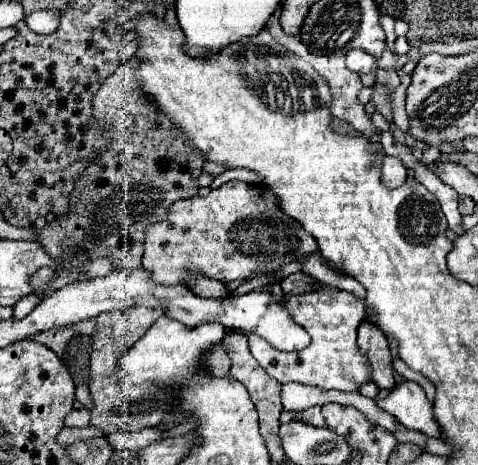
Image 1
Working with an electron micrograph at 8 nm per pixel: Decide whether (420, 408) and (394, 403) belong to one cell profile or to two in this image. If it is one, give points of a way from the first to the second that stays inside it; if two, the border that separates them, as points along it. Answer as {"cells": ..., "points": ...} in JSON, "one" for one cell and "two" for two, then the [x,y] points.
{"cells":"one","points":[[407,402]]}

